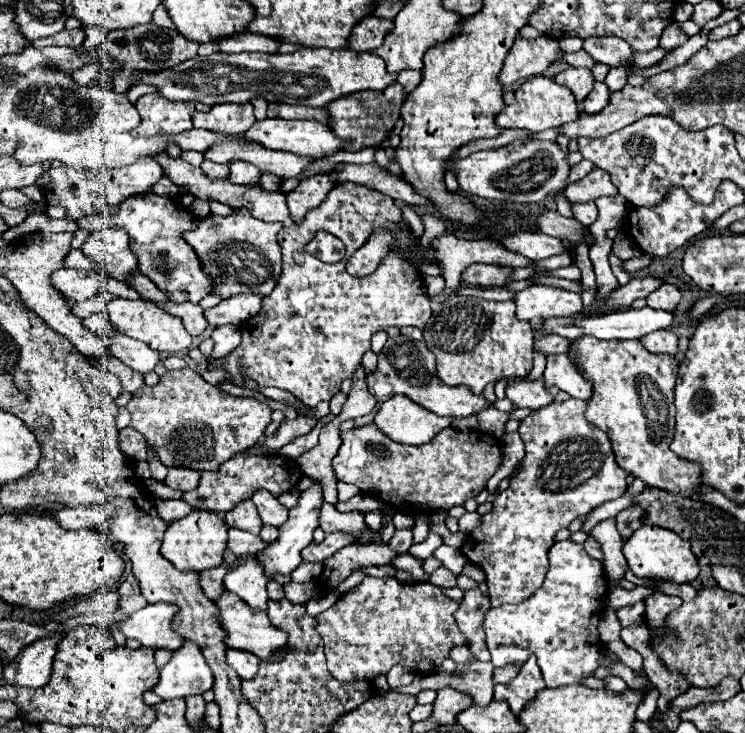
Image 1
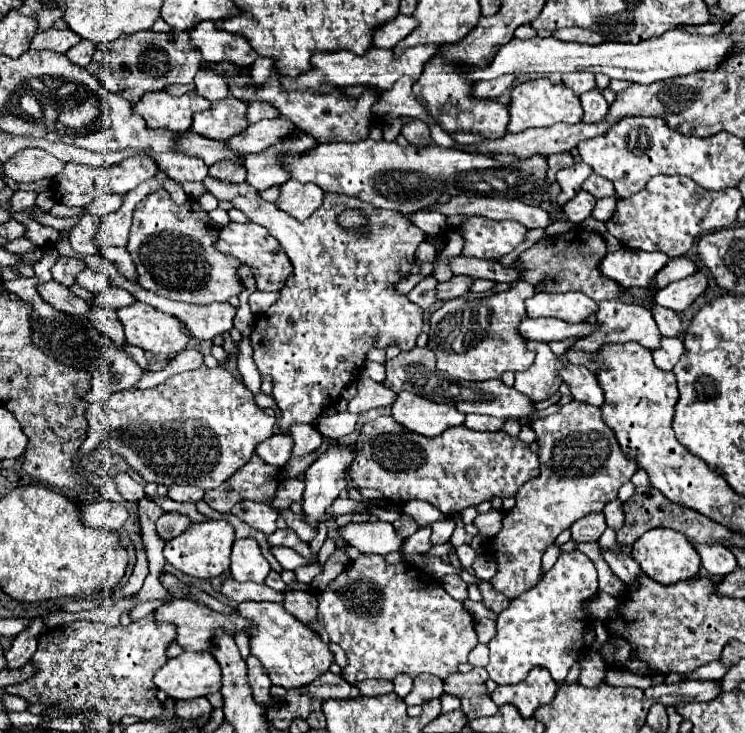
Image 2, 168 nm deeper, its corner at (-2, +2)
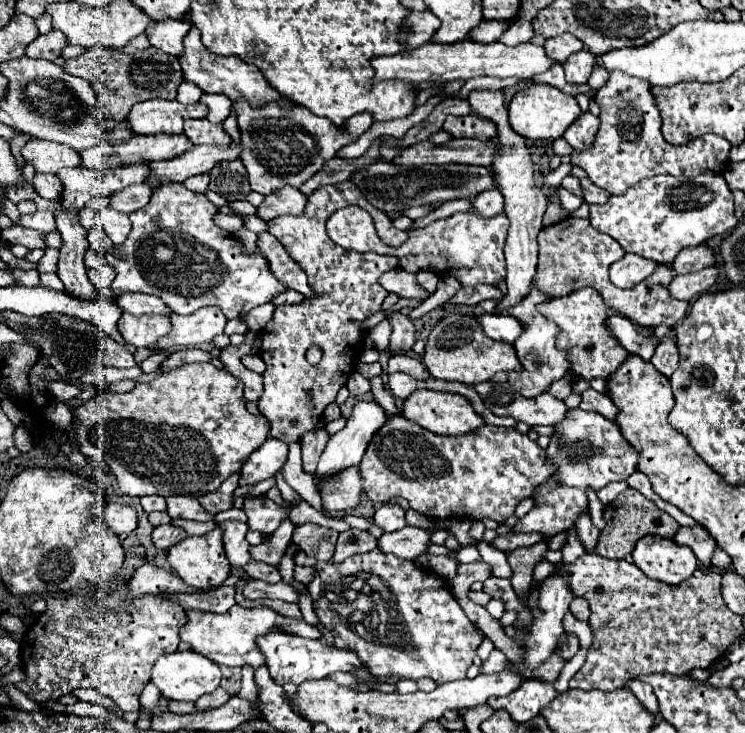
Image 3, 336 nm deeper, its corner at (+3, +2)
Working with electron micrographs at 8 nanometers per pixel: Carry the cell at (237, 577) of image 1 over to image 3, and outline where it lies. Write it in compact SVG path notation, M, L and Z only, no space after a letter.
M235 520L221 522L219 526L223 528L223 546L231 566L245 566L251 560L249 542L245 540L245 532L249 530L249 526Z

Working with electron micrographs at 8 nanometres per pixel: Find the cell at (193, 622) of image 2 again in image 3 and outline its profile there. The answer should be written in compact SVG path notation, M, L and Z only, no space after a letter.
M235 604L229 608L225 614L211 614L211 612L201 612L201 610L187 610L189 622L181 628L181 640L191 644L191 648L209 660L225 666L251 666L259 668L265 664L265 658L261 656L261 650L257 648L257 636L265 636L273 630L281 630L293 636L303 636L303 638L313 638L321 640L323 634L317 626L309 626L305 620L295 620L277 614L269 606L257 606L257 608L243 608Z

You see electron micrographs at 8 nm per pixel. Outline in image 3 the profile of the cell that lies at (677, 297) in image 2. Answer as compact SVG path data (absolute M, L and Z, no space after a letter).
M709 266L709 268L703 268L699 272L693 272L693 274L679 274L673 284L669 286L669 292L677 298L677 300L695 300L695 296L707 292L715 280L719 276L719 270L715 266Z

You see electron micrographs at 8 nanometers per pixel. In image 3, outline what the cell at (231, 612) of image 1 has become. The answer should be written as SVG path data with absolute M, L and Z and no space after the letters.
M271 632L267 636L261 636L257 640L265 660L267 660L267 668L271 672L271 678L277 684L301 684L307 680L319 680L319 678L327 678L335 672L355 672L355 670L363 670L365 666L361 664L361 660L357 658L355 652L349 650L337 650L337 648L329 648L319 640L307 640L301 636L293 636L293 634L285 634L285 632Z

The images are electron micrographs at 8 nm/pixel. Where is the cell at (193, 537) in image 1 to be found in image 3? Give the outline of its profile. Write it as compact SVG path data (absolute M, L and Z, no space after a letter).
M215 528L215 530L207 532L205 536L187 536L185 540L181 540L179 544L175 544L167 550L169 564L173 566L177 576L183 578L183 582L187 586L193 586L197 590L209 590L209 588L221 586L229 578L231 564L223 552L221 536L223 536L221 528Z

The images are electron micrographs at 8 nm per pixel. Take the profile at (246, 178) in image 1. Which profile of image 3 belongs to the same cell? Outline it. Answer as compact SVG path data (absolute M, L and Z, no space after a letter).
M233 102L231 112L237 114L241 132L241 162L249 172L251 190L259 194L271 194L283 186L299 188L313 174L317 174L327 160L331 160L339 148L355 142L373 124L371 114L351 116L343 128L337 128L331 120L315 116L305 106L297 104L265 104L265 108L253 108L251 104Z

